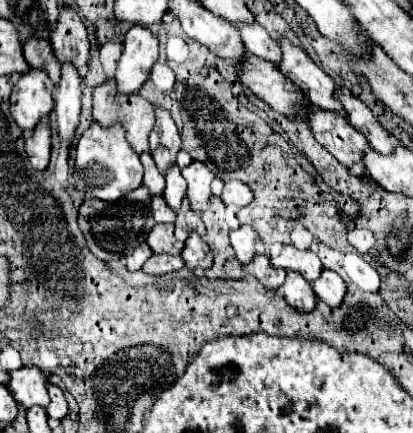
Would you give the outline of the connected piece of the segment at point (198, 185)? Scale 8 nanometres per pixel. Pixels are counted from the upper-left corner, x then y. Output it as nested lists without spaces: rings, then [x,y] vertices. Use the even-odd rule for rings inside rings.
[[[192,161],[188,167],[182,169],[182,177],[188,183],[186,197],[190,201],[190,207],[194,211],[204,211],[210,199],[210,183],[214,175],[200,161]]]

